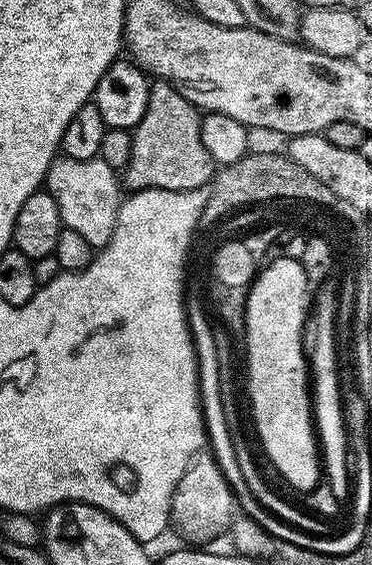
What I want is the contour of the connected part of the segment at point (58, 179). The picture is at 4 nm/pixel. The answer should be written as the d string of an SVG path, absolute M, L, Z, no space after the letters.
M56 156L49 167L45 182L45 191L53 195L64 226L77 231L77 235L81 235L81 239L85 239L85 243L89 243L95 251L104 249L111 242L121 204L120 174L118 177L114 167L103 160L102 156L93 159Z

